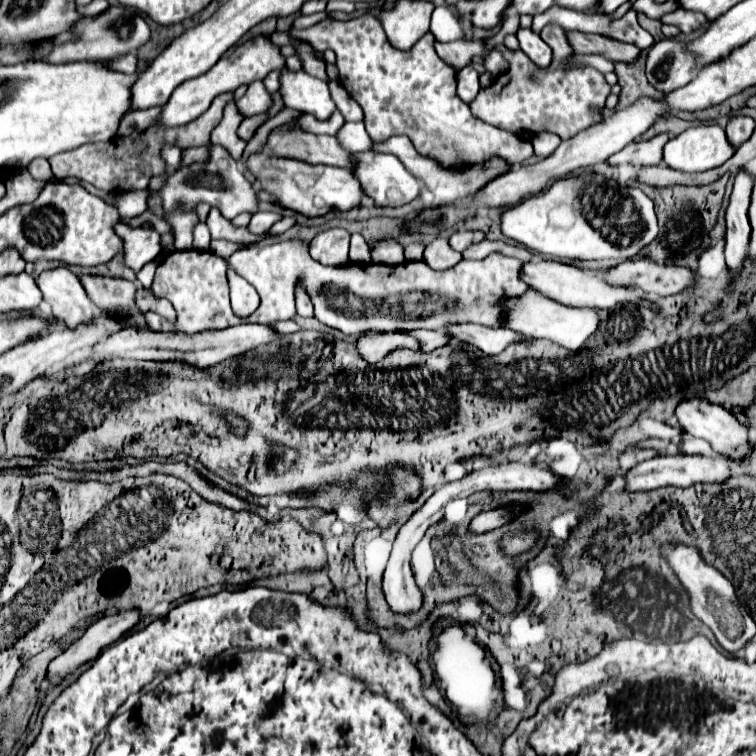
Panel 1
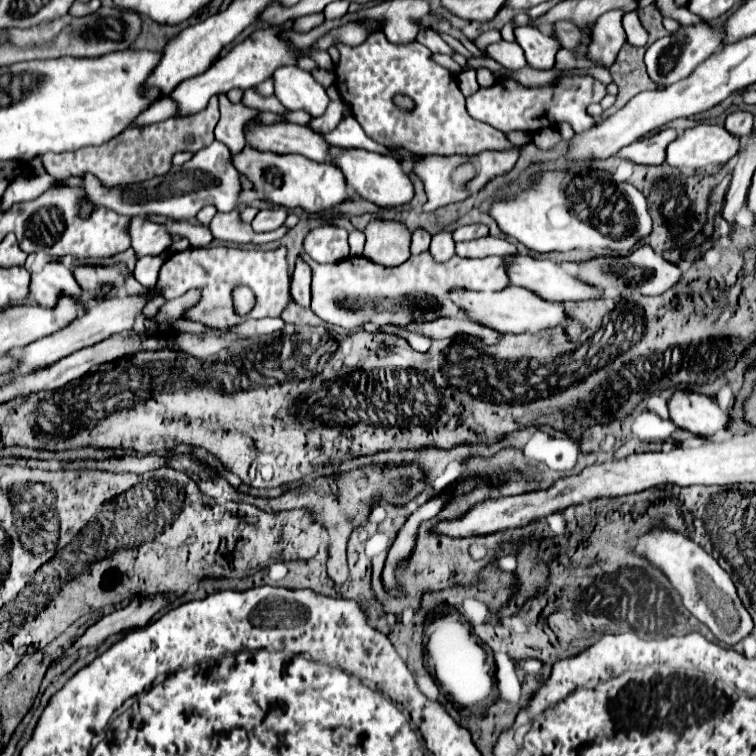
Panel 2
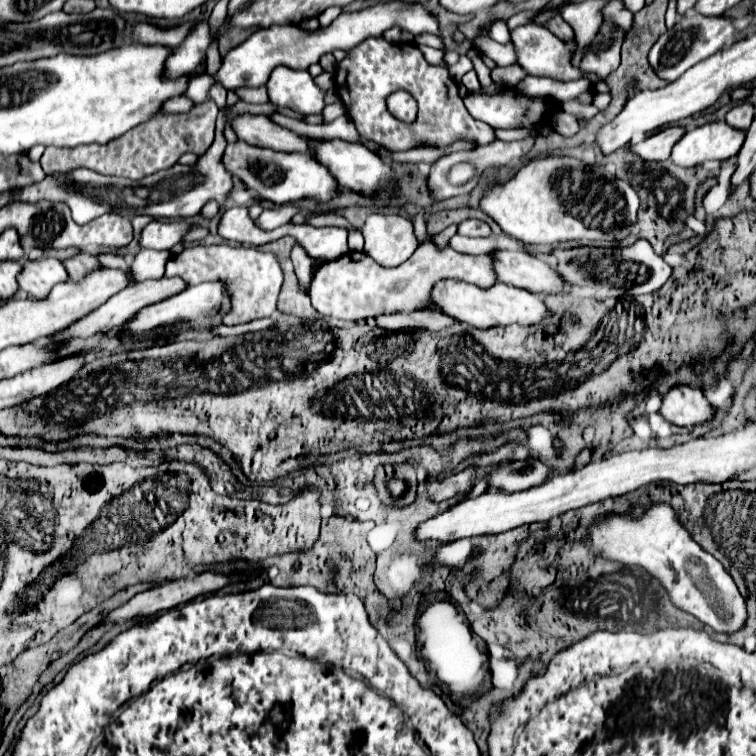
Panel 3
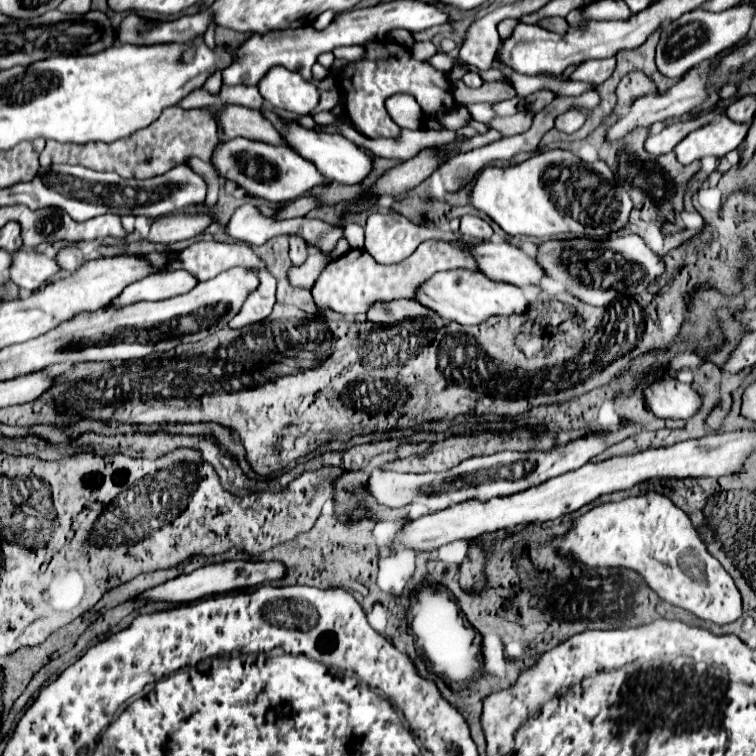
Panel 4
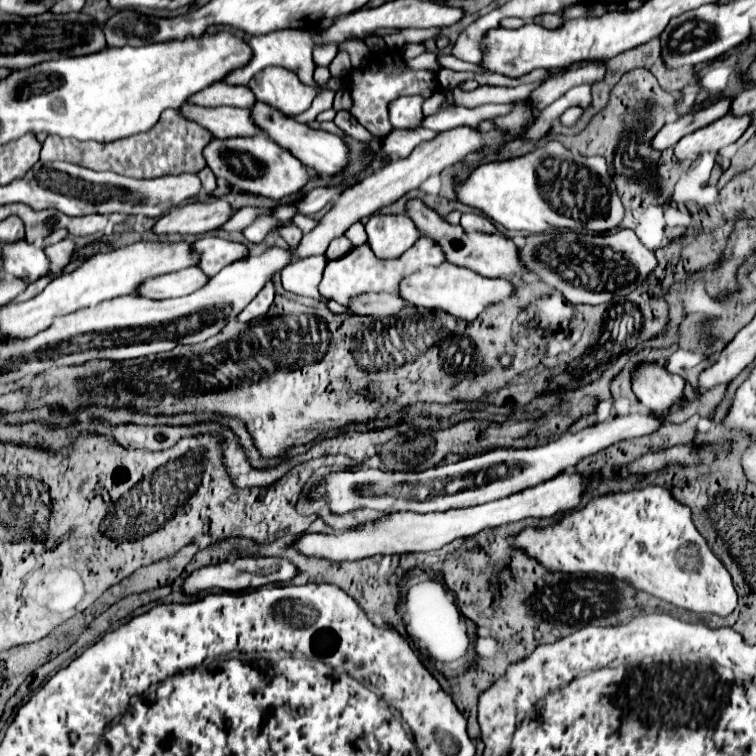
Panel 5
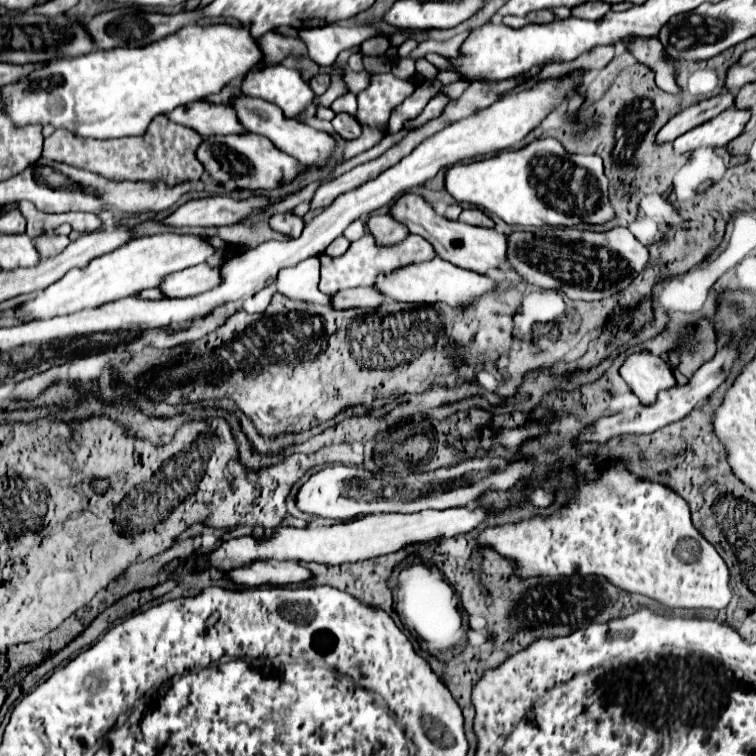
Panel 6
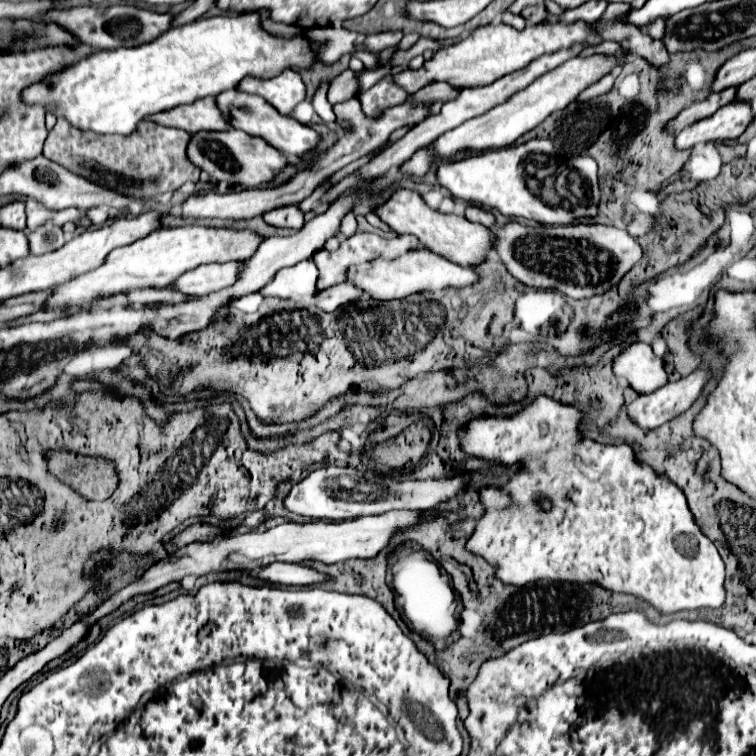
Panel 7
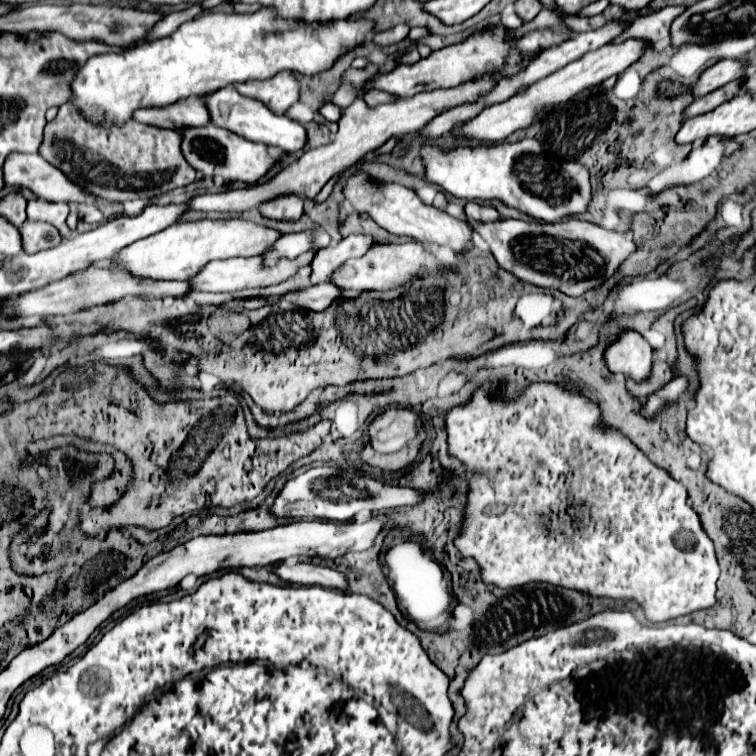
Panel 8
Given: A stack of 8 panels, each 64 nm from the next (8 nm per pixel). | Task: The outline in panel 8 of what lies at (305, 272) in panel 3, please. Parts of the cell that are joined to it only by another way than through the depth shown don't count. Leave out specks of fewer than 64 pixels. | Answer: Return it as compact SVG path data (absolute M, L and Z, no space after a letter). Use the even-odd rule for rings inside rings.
M280 194L260 204L260 214L274 220L298 220L302 216L302 198L296 194Z

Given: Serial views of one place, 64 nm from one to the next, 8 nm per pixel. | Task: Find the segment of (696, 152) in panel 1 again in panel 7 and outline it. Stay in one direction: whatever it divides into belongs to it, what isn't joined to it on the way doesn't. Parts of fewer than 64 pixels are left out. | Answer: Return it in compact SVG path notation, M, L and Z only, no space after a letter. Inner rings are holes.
M732 100L732 104L720 108L712 116L684 128L676 134L676 148L694 148L698 142L710 142L710 140L734 140L738 138L750 124L752 124L752 108L750 102L744 100Z

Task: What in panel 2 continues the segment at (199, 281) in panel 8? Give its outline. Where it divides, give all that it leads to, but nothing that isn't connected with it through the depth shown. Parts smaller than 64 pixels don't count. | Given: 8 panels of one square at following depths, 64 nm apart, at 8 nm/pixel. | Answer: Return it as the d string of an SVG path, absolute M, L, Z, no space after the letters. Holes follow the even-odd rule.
M152 286L152 288L148 288L148 294L114 296L114 298L108 298L104 302L94 304L84 316L78 316L66 328L62 328L62 330L58 330L58 332L54 332L54 334L50 334L46 338L40 338L34 344L28 344L22 350L22 354L20 354L20 368L18 368L18 372L20 374L28 374L28 372L34 372L34 370L40 370L40 368L44 368L44 366L48 366L48 364L52 364L52 362L56 362L56 360L76 352L76 350L80 350L80 348L92 346L92 344L102 342L102 340L106 340L106 338L110 338L114 334L130 330L134 326L134 320L142 314L144 306L156 296L160 296L160 292L156 292L156 286Z

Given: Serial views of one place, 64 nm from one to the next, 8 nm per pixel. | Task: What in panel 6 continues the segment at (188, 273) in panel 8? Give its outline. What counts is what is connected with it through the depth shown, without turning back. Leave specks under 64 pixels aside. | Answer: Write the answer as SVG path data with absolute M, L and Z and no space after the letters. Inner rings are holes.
M174 232L136 238L124 244L122 248L92 260L84 270L70 270L62 280L48 286L36 300L30 300L20 310L16 310L14 316L30 322L30 320L48 320L54 316L72 314L82 308L96 308L104 302L114 302L114 300L138 294L144 288L158 288L164 276L170 276L172 272L180 272L188 266L202 264L214 254L222 254L224 262L232 258L232 254L212 248L208 240L210 240L208 236L174 234Z

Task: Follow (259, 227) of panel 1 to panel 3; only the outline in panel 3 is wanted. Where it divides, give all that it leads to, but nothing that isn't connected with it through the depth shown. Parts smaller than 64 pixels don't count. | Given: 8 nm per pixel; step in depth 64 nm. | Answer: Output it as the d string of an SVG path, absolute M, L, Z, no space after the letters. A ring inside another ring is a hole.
M296 204L276 206L272 210L264 210L262 216L256 218L256 224L260 224L260 228L264 228L264 230L272 230L272 228L278 228L278 226L290 222L298 212L300 212L300 208Z

